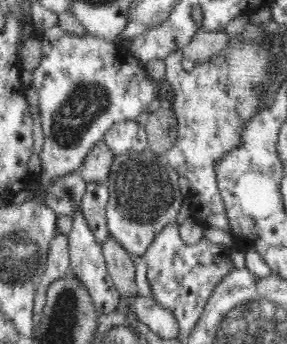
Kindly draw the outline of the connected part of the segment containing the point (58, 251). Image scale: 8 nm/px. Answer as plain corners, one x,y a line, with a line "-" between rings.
56,230
55,237
49,246
46,270
35,295
34,311
36,315
40,315
45,309
48,287
56,280
66,277
70,270
68,237

